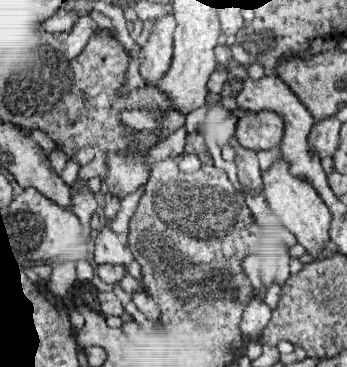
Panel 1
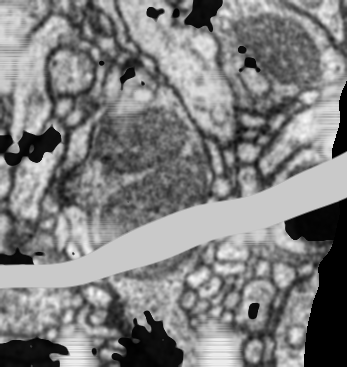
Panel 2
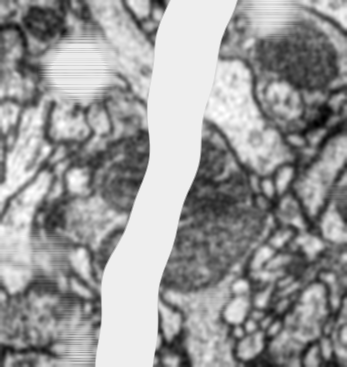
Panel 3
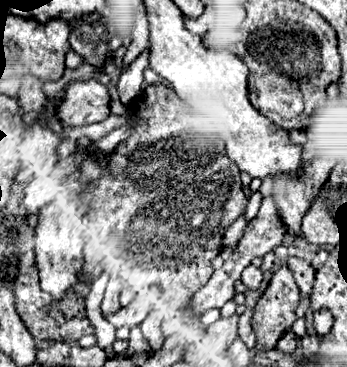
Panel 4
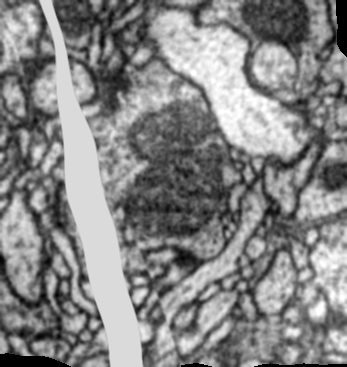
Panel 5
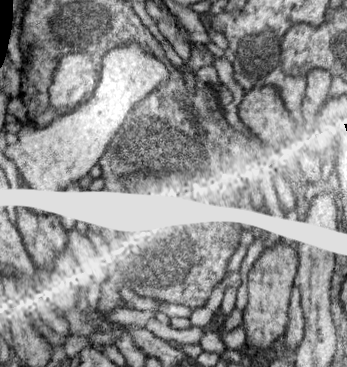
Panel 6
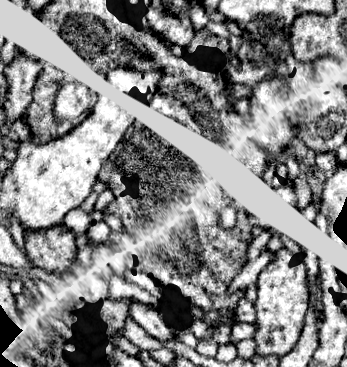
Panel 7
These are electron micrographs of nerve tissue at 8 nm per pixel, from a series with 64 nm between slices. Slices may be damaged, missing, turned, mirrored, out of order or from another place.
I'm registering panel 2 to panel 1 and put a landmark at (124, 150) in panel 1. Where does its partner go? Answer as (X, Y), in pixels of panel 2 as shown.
(209, 79)

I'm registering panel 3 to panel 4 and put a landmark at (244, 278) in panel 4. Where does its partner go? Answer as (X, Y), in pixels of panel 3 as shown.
(270, 298)

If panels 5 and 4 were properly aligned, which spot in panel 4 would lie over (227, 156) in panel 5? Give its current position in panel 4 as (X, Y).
(235, 183)

